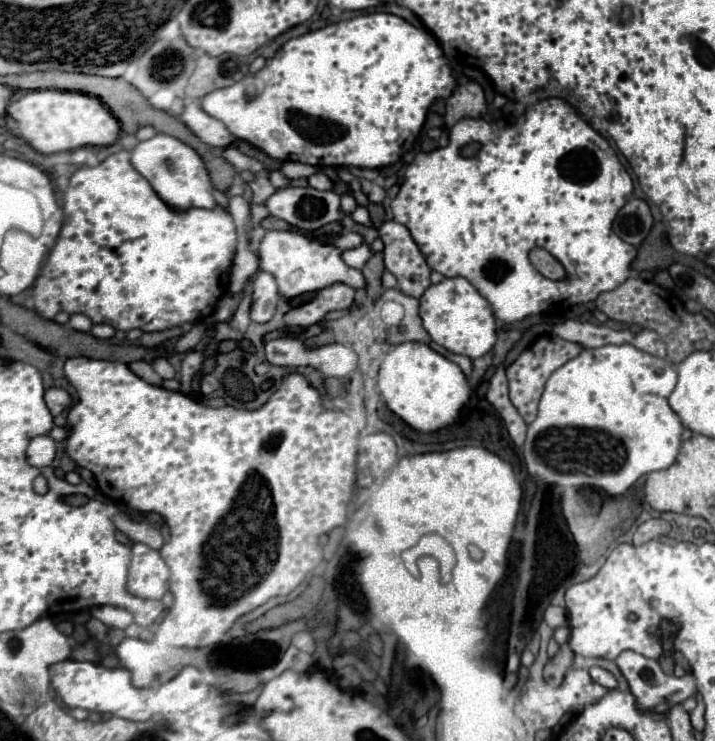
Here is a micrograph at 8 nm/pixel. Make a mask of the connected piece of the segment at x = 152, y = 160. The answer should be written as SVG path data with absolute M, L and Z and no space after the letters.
M158 133L156 137L138 143L132 149L132 165L136 167L140 175L144 175L150 181L154 191L174 209L180 209L180 211L190 209L190 207L212 209L216 205L212 197L212 181L208 177L208 171L202 159L192 147L184 145L176 137Z

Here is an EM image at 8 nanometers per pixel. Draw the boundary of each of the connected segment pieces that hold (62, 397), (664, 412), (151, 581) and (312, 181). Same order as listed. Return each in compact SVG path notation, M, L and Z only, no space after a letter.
M56 387L48 389L44 399L46 399L46 407L50 407L52 415L60 415L70 405L70 395L64 389L56 389Z
M604 345L582 351L556 369L546 383L538 405L538 417L528 425L526 443L522 447L528 475L544 485L592 485L610 495L622 495L638 477L670 467L678 455L684 429L678 415L668 405L674 387L674 367L632 345Z
M144 543L132 545L132 563L128 571L128 593L144 599L162 599L168 591L170 569L158 551L152 553Z
M324 173L310 175L310 177L308 177L308 185L314 187L314 189L320 189L320 191L328 191L328 189L332 189L332 181L330 181Z

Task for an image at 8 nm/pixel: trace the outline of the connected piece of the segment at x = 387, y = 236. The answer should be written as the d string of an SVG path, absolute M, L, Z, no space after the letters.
M384 221L378 227L378 235L384 243L384 267L398 279L398 289L420 299L422 291L430 287L432 269L410 237L410 231L396 221Z

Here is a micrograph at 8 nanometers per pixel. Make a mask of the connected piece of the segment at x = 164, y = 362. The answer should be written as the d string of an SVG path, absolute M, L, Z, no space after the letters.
M156 357L154 361L152 361L152 367L154 367L154 371L162 377L162 379L174 379L174 367L168 363L168 359L164 359L164 357Z

